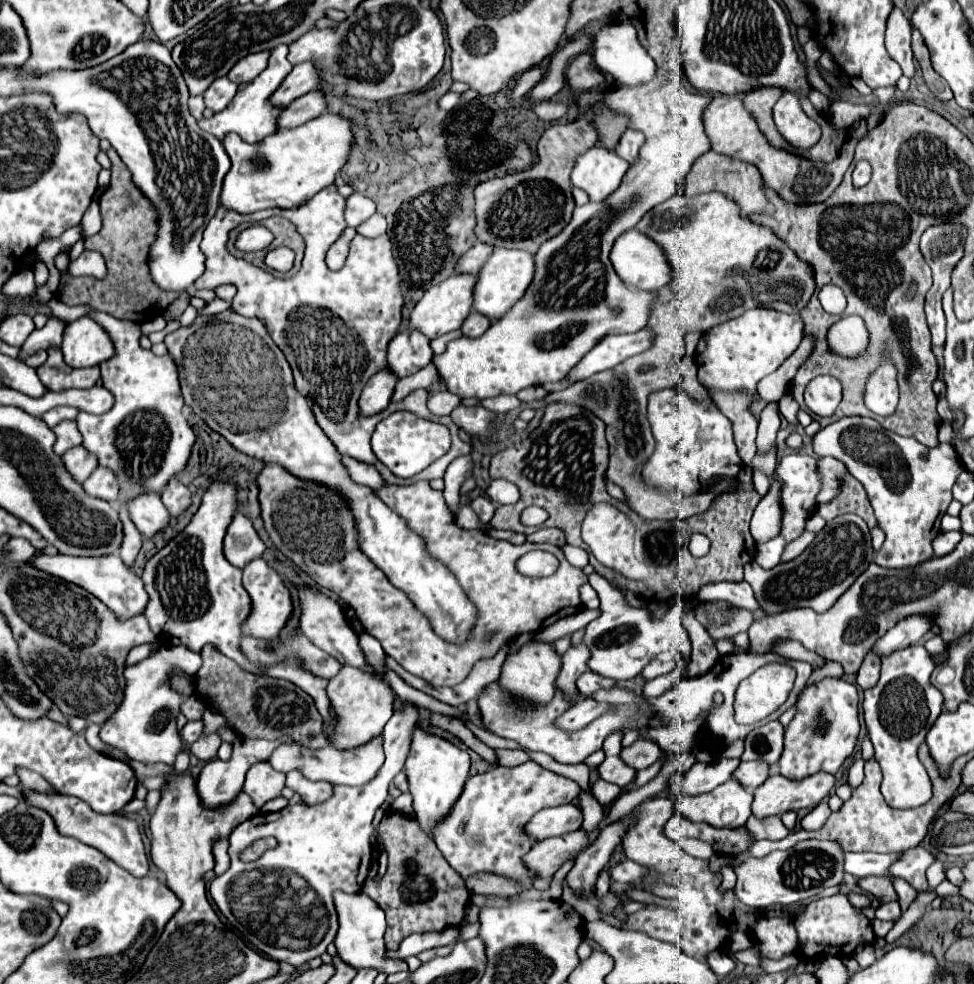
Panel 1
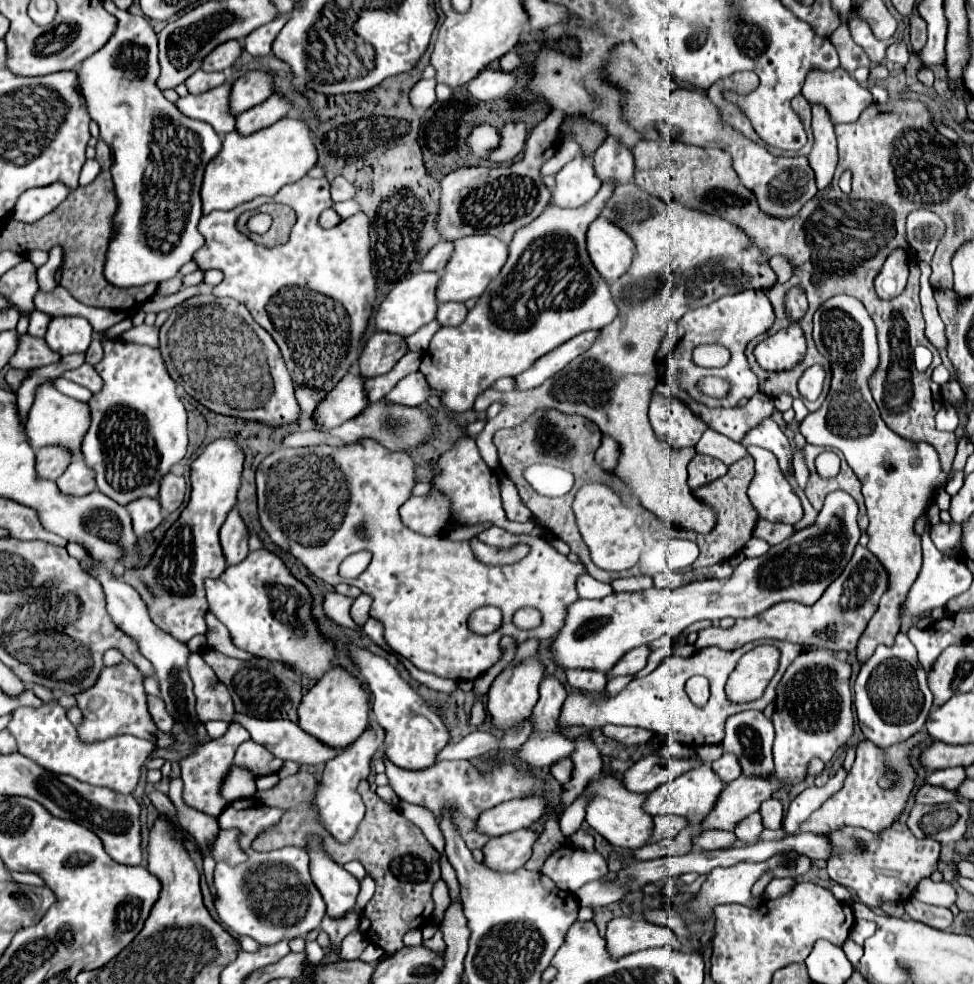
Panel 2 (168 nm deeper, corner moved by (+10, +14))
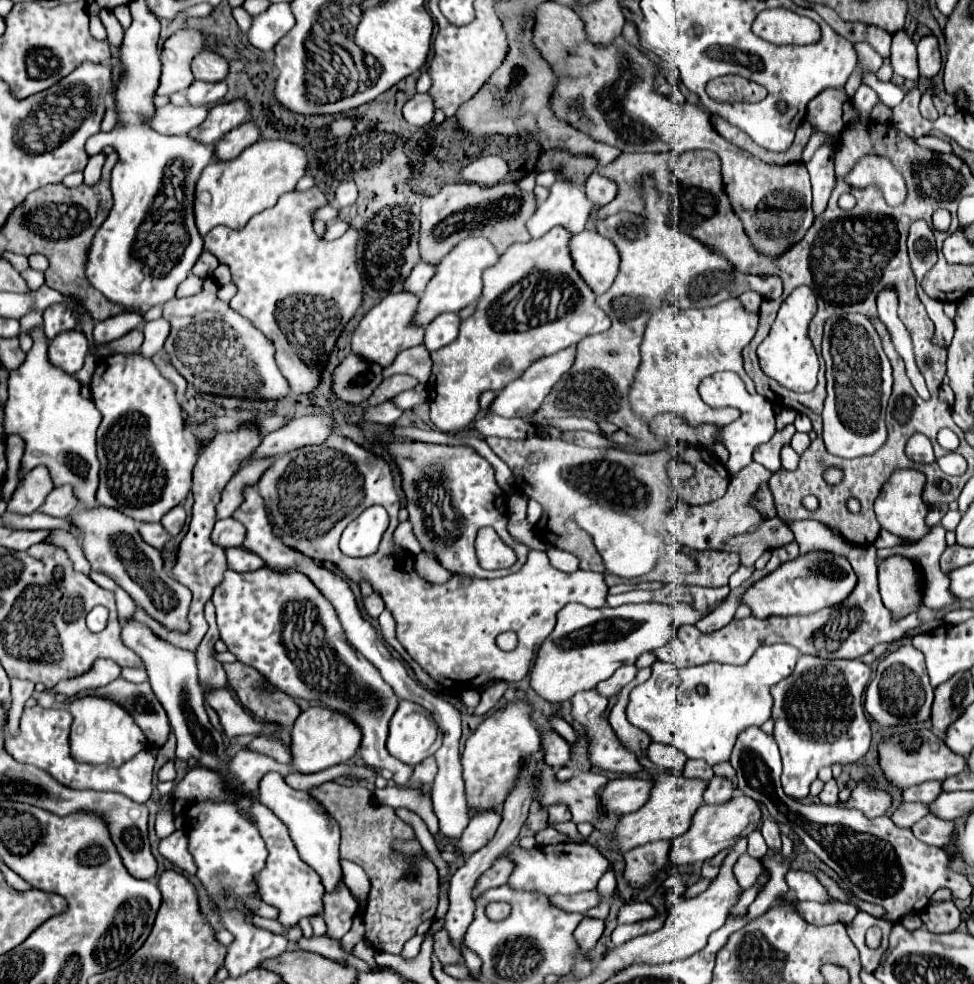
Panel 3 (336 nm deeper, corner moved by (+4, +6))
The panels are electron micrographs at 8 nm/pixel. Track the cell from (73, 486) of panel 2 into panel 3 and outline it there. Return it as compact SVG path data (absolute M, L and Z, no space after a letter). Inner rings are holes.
M61 485L49 493L47 501L39 511L53 517L67 517L77 507L79 507L79 499L75 497L75 491L71 489L71 485Z

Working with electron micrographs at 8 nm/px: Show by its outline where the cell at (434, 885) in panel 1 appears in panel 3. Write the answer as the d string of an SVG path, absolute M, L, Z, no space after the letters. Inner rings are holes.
M329 781L313 787L309 795L337 821L341 829L341 859L361 865L371 879L371 893L363 909L365 939L375 951L401 953L403 945L417 933L417 927L423 921L435 919L439 895L439 875L435 865L421 855L405 857L395 849L393 843L397 839L413 841L415 831L395 815L393 807L375 803L375 795L367 787L343 787Z

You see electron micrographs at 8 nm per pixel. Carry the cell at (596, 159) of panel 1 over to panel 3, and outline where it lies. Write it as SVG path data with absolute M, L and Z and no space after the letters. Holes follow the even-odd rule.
M559 179L549 189L549 199L539 203L535 215L527 223L533 239L541 237L555 225L565 225L573 233L581 233L593 209L593 201L585 195L585 187Z

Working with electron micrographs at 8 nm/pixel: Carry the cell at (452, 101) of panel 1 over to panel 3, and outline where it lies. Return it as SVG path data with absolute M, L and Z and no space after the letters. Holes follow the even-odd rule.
M415 93L403 107L403 117L413 125L413 127L423 127L433 121L435 107L433 99L429 93Z

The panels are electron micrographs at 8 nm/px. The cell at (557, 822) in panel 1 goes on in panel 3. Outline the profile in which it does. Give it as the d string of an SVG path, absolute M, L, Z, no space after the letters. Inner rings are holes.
M481 811L471 817L471 823L463 831L463 837L457 841L459 853L475 853L483 845L495 837L497 829L501 825L501 815L495 811Z

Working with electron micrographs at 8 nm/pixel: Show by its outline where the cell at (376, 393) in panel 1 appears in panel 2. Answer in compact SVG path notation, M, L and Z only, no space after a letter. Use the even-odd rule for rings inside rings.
M351 371L329 391L329 397L325 397L321 405L317 405L317 425L321 425L319 431L325 433L325 429L335 429L337 425L343 425L345 421L357 417L365 409L365 405L367 405L367 397L363 391L363 377Z

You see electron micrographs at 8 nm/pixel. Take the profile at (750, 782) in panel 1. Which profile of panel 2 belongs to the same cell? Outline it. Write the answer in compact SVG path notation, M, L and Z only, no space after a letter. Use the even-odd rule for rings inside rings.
M725 753L721 759L717 759L713 763L713 771L725 783L731 783L733 779L737 779L741 775L741 767L737 765L737 757L731 753Z

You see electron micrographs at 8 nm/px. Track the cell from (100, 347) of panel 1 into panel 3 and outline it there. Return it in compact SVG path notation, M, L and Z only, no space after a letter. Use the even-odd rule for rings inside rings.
M81 329L63 331L49 343L49 361L67 373L75 373L83 367L87 351L89 341Z

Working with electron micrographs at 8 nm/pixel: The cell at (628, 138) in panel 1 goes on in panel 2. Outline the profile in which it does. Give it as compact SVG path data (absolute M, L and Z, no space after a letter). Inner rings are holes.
M611 137L593 153L593 167L601 181L617 181L629 183L633 175L633 157L629 147L619 147Z

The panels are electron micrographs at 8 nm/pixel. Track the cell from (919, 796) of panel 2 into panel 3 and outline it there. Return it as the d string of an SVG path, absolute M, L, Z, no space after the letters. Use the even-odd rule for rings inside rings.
M915 801L915 803L903 803L903 805L891 815L891 819L893 819L895 825L899 825L899 827L911 827L911 825L915 825L917 821L921 821L923 817L927 817L929 813L931 813L931 811L929 811L929 805Z

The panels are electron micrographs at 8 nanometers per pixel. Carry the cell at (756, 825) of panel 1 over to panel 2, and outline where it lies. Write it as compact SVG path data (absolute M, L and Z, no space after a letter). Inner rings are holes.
M753 813L747 821L739 823L737 825L737 839L739 841L745 841L745 843L757 843L757 837L761 835L763 831L763 825L761 825L761 815L759 813Z

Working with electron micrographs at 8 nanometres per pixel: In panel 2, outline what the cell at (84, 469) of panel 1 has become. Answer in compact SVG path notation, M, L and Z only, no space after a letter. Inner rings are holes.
M43 447L37 451L37 477L57 481L57 477L71 463L71 453L63 447Z

